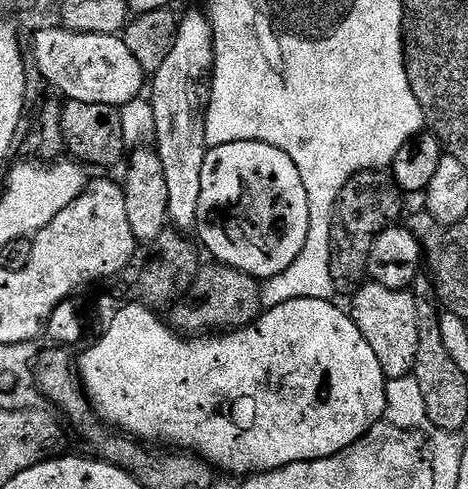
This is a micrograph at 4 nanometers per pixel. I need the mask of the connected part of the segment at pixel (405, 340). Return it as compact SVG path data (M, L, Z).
M366 282L351 297L351 304L355 326L359 326L363 338L367 338L367 346L375 350L375 358L379 358L379 366L383 366L386 381L410 375L415 366L415 354L419 354L419 318L415 314L417 297L409 290L387 290L387 286Z

